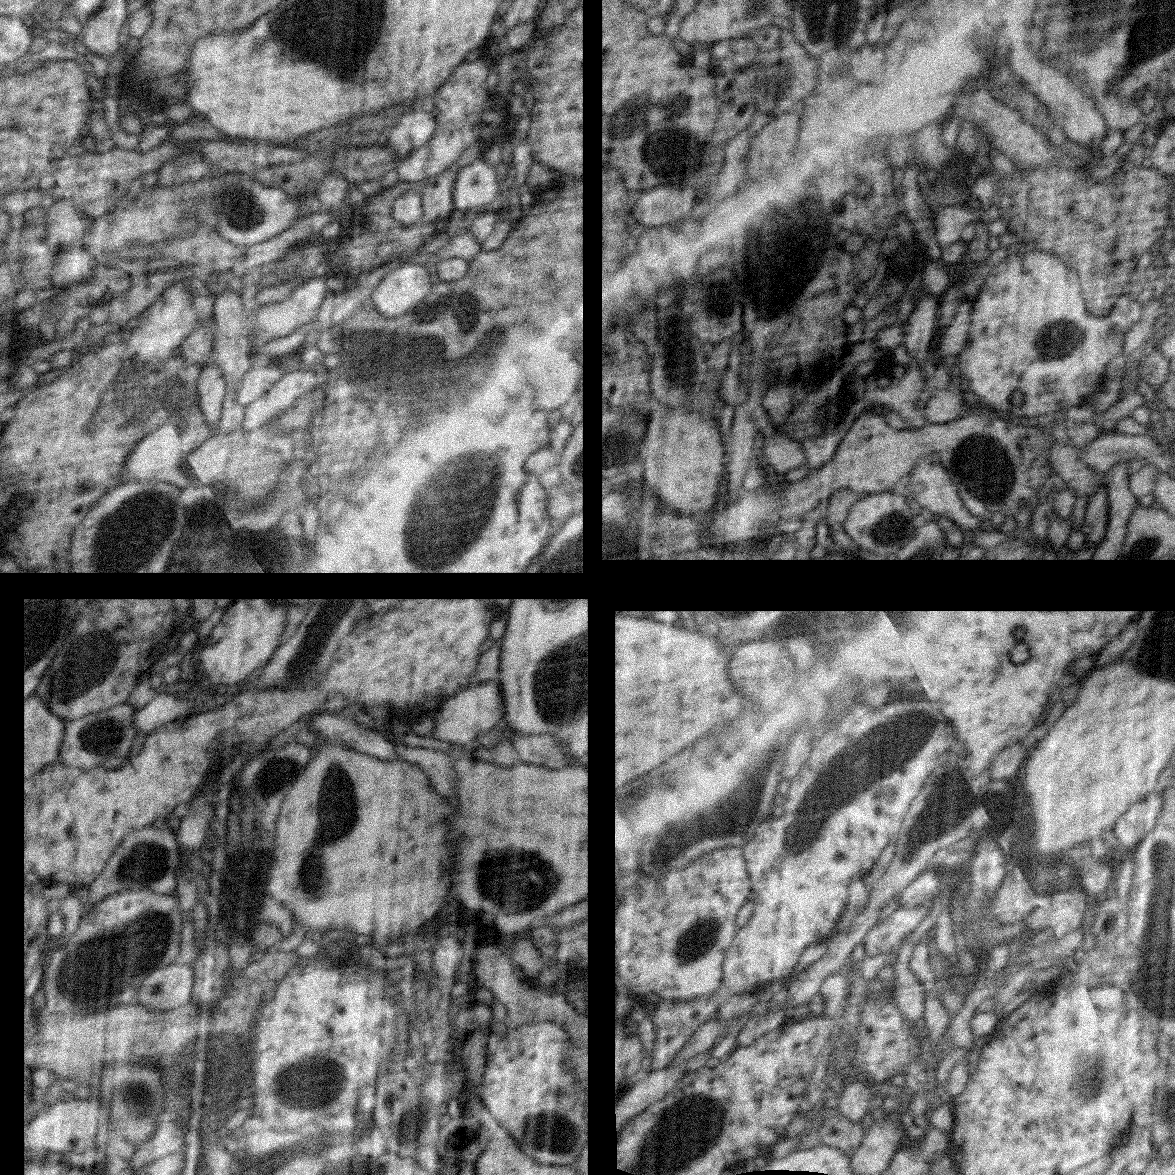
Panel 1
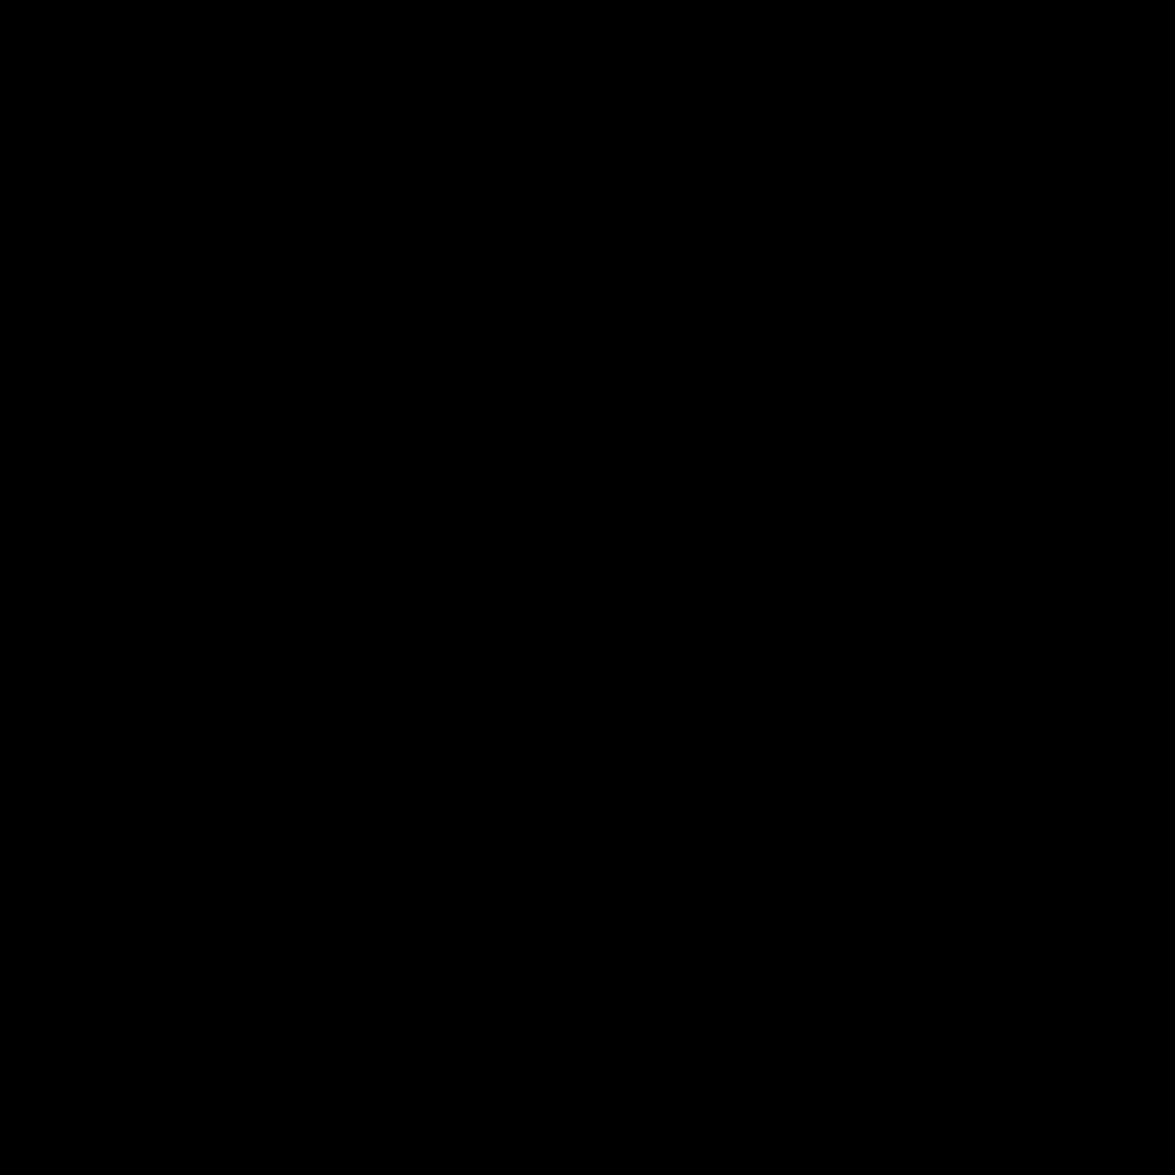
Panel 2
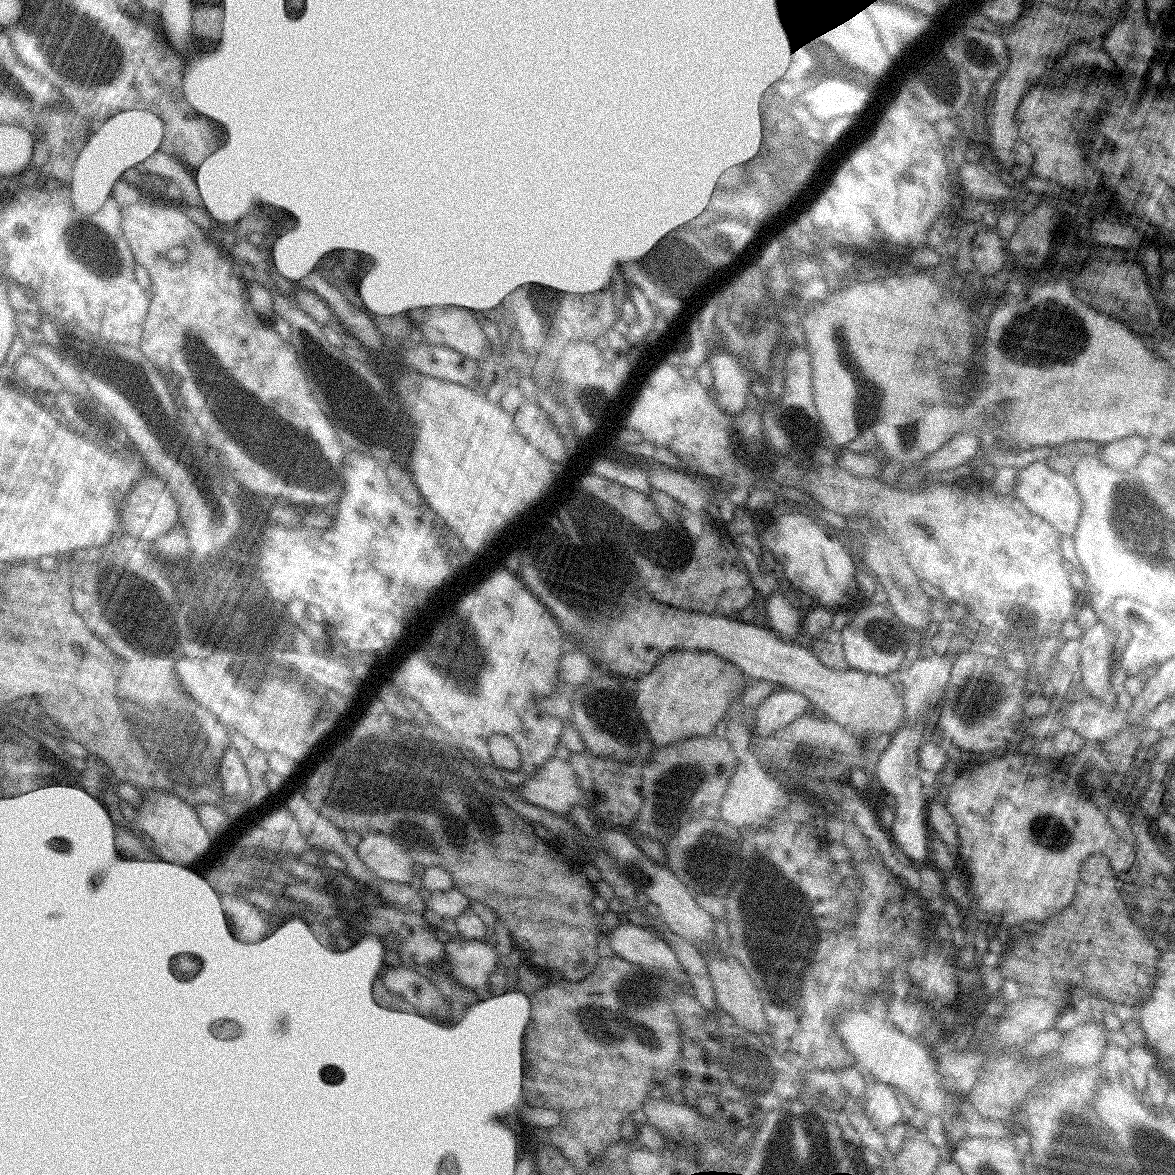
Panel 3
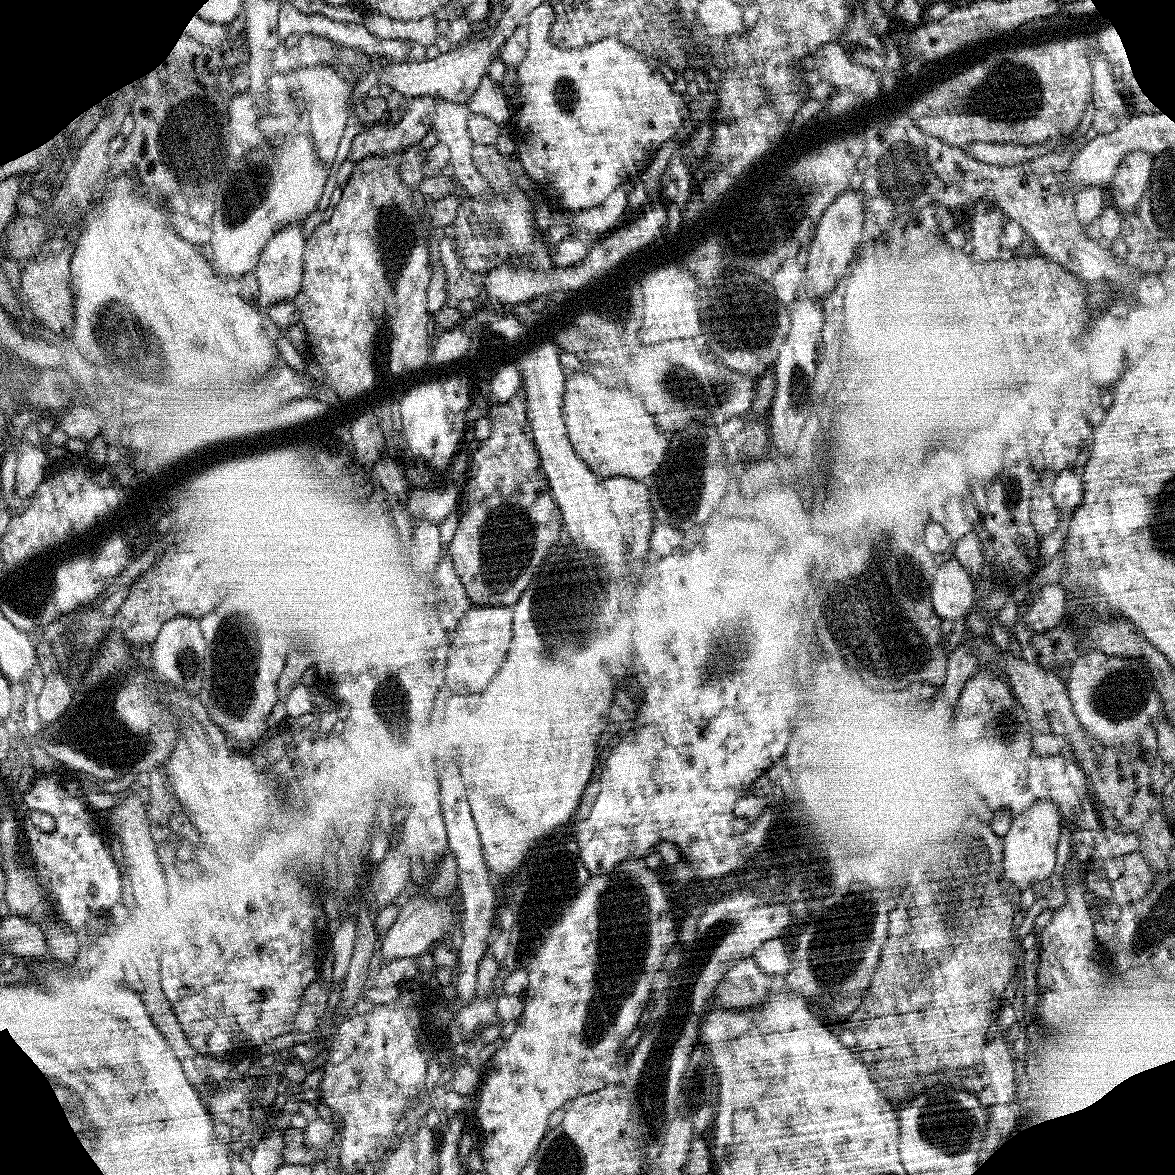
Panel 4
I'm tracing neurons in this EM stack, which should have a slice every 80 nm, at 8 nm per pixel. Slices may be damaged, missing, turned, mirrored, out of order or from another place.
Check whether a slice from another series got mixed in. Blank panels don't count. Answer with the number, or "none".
none

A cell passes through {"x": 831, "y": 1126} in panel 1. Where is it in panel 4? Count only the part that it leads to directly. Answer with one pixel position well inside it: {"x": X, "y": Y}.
{"x": 296, "y": 1152}

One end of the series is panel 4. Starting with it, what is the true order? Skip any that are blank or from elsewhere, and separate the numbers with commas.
4, 3, 1

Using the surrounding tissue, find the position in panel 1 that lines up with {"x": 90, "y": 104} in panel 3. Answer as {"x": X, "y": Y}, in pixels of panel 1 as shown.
{"x": 692, "y": 1081}

